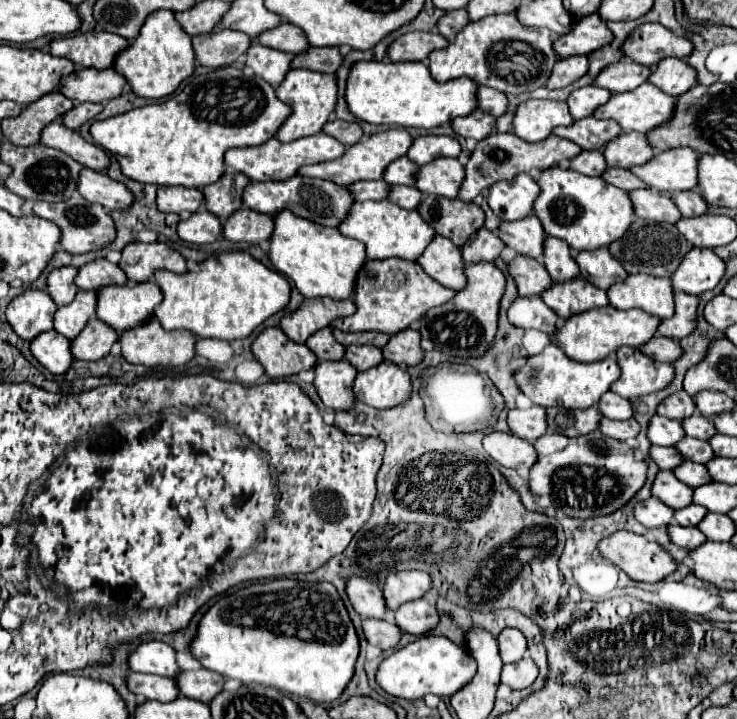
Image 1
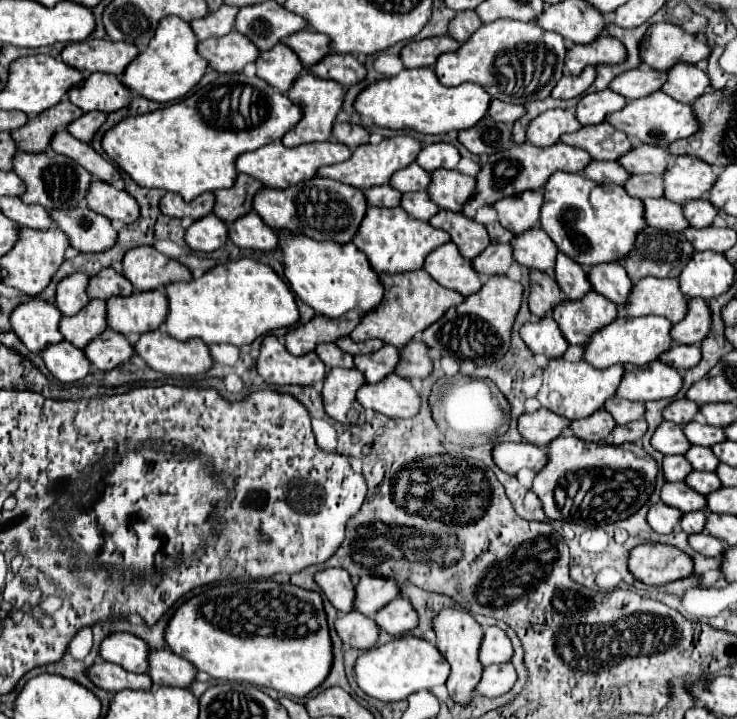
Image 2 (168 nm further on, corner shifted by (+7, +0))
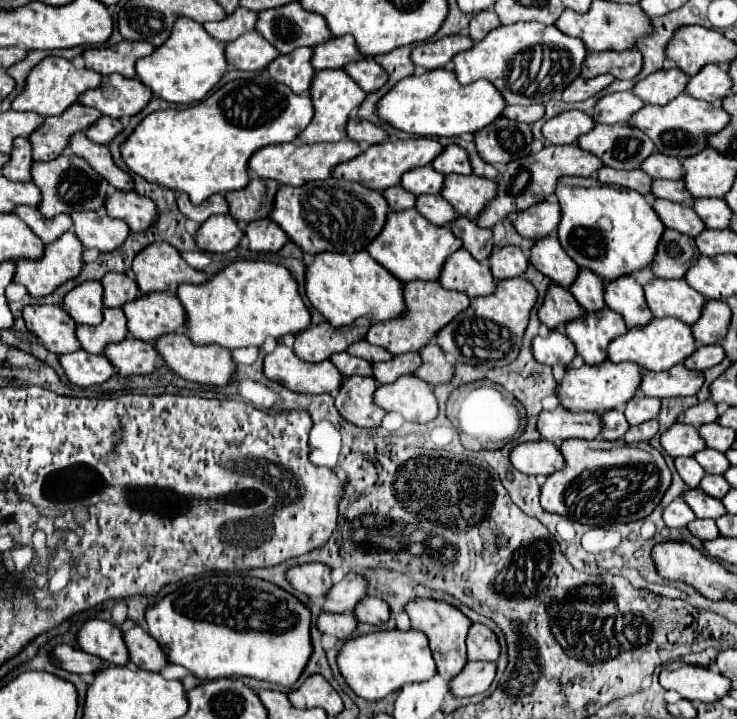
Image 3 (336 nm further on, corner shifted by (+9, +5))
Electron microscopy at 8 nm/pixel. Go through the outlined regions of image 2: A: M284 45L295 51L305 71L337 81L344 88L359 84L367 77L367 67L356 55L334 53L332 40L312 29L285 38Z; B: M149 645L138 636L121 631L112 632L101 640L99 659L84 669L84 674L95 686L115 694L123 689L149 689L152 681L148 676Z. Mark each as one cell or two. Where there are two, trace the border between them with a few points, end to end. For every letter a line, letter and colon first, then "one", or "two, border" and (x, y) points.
A: two, border (333, 53), (317, 62), (309, 70)
B: two, border (99, 659), (120, 664), (131, 672), (147, 674)

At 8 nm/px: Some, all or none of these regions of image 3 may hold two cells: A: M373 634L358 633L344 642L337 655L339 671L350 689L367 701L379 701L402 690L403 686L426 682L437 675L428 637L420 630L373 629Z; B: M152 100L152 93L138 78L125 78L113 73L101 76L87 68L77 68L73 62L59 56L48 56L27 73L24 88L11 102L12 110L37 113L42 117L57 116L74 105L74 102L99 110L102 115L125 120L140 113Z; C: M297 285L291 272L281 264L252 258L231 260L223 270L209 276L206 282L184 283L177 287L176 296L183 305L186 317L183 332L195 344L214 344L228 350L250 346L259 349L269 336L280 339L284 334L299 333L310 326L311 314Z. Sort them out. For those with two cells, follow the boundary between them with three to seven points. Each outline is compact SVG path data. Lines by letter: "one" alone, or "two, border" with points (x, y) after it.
A: one
B: two, border (104, 77), (96, 88), (87, 89), (77, 99), (78, 101)
C: one

